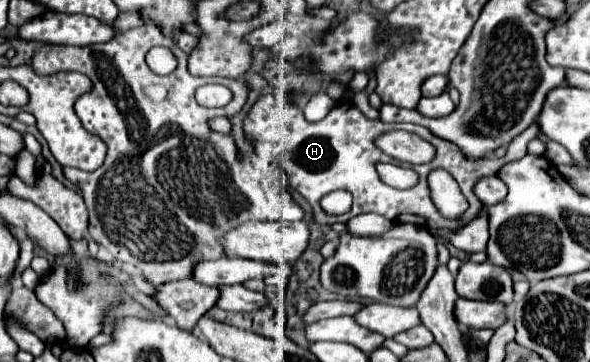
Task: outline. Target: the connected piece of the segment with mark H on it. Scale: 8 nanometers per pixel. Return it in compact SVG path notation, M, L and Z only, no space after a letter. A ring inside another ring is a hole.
M263 94L251 108L251 112L247 114L245 122L243 122L243 130L247 134L247 138L259 146L263 142L271 142L271 144L279 144L279 164L285 170L285 176L289 180L289 186L293 190L297 190L311 206L315 212L315 220L321 224L335 224L335 222L347 222L357 214L365 214L365 212L375 212L381 214L385 218L389 218L391 222L399 224L399 222L411 222L411 224L419 224L419 226L429 226L433 228L455 228L455 224L467 224L467 220L471 220L471 216L475 216L475 212L479 212L479 208L483 206L477 196L473 194L475 184L485 178L485 176L495 176L505 164L521 160L527 154L527 144L529 140L539 136L539 124L533 122L523 134L515 136L509 144L509 150L503 158L483 158L483 160L467 160L459 148L435 134L431 134L427 128L423 126L415 126L415 124L383 124L383 122L375 122L369 120L361 114L361 110L357 106L353 106L351 102L343 100L337 102L337 106L329 112L329 116L321 122L309 122L303 116L303 110L297 108L291 100L287 98L273 98L273 94ZM389 130L407 130L413 134L419 134L421 138L425 138L427 142L431 142L437 148L437 156L431 164L423 164L423 166L411 166L405 162L399 162L391 156L387 156L385 152L381 152L375 146L375 138L389 132ZM377 162L391 162L403 168L413 168L421 178L419 184L409 188L409 190L397 190L391 188L387 184L381 182L379 174L375 172L375 164ZM433 168L443 168L447 170L459 184L463 196L469 202L469 208L459 216L459 218L445 218L433 204L431 196L429 196L429 184L427 184L427 176ZM333 190L347 190L353 196L353 206L349 212L341 214L341 216L331 216L327 214L319 200L333 192Z

